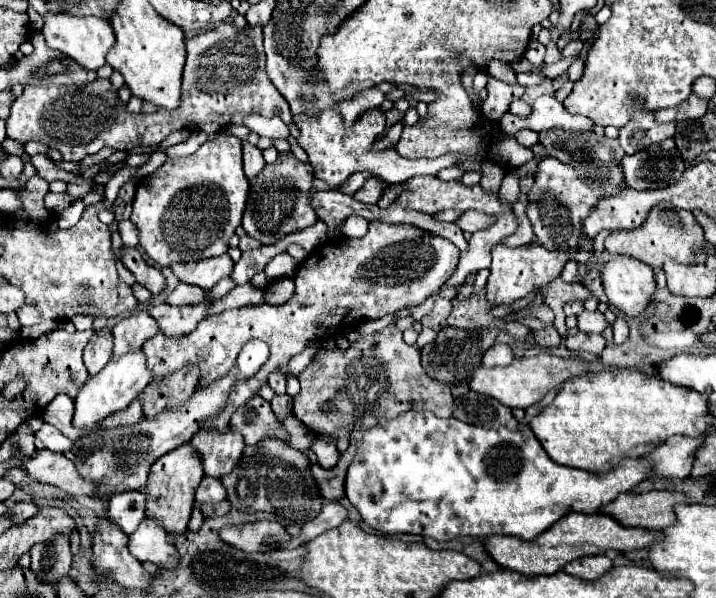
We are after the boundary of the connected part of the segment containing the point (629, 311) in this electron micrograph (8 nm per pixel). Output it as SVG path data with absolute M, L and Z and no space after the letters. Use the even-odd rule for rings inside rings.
M609 255L601 267L601 281L609 303L629 317L639 315L655 291L651 267L629 255Z

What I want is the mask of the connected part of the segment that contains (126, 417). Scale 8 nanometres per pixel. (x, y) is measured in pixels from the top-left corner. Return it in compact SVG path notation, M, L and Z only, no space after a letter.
M135 399L135 401L131 401L131 405L129 405L127 409L117 411L117 413L105 417L99 425L101 425L103 429L113 429L113 427L117 427L117 425L133 425L133 423L137 423L141 417L145 417L145 415L143 415L143 411L141 411L141 403Z

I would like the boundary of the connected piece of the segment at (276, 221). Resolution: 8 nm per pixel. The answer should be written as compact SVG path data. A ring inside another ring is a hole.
M291 151L279 153L275 163L265 165L265 169L249 185L249 199L243 213L243 229L249 237L259 239L265 245L273 245L295 231L301 231L309 225L315 225L317 213L311 207L311 199L317 193L313 187L315 181L313 165L301 163Z

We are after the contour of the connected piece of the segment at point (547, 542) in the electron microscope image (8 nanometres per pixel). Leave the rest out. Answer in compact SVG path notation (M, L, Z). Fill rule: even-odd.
M569 513L531 541L523 541L519 537L507 537L507 535L491 535L485 539L483 545L485 545L487 553L495 561L499 561L499 567L517 571L527 577L535 577L535 575L553 575L565 563L579 559L579 557L601 555L607 549L617 549L617 551L643 549L659 539L661 539L659 531L621 527L617 521L613 521L609 515L603 515L603 513L593 513L593 515Z

